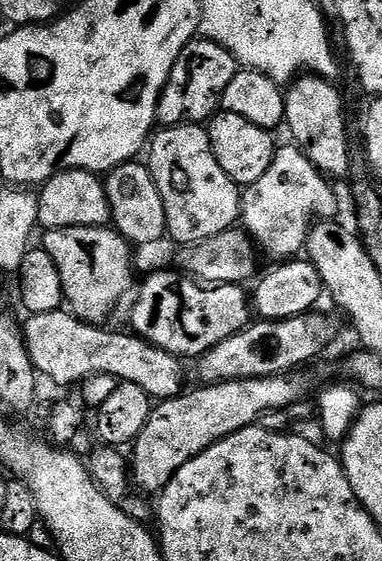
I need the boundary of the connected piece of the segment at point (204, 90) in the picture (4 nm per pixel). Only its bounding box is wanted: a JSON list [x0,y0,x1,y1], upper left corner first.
[157,39,239,126]

